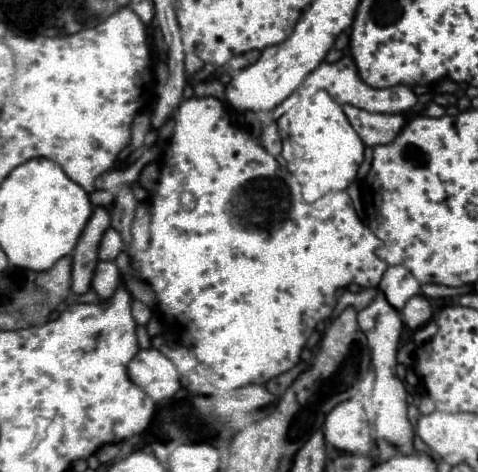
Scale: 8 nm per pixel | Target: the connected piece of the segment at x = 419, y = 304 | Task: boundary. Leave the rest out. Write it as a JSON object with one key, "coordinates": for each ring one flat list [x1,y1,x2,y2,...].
{"coordinates":[[414,296,402,308,402,316,404,316,404,322,406,322,408,328,412,328,412,330,420,328,432,318,430,302,424,296]]}

